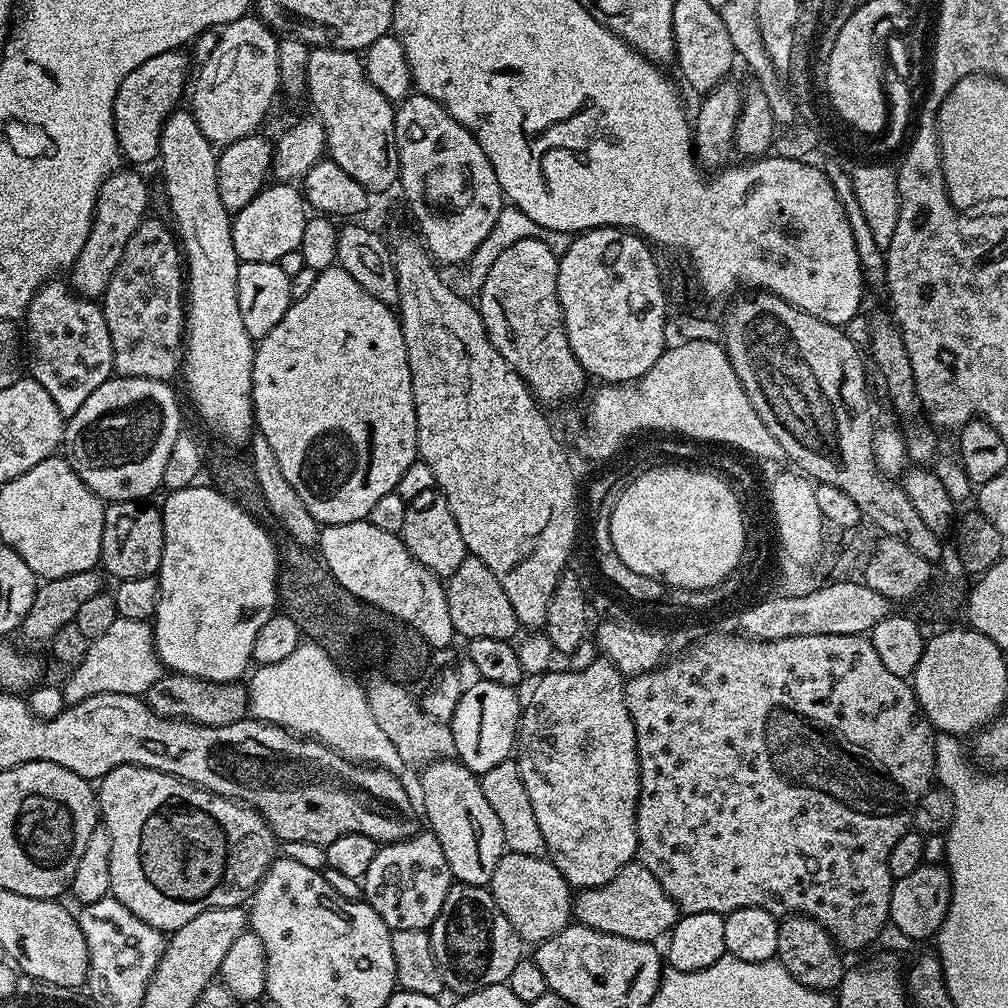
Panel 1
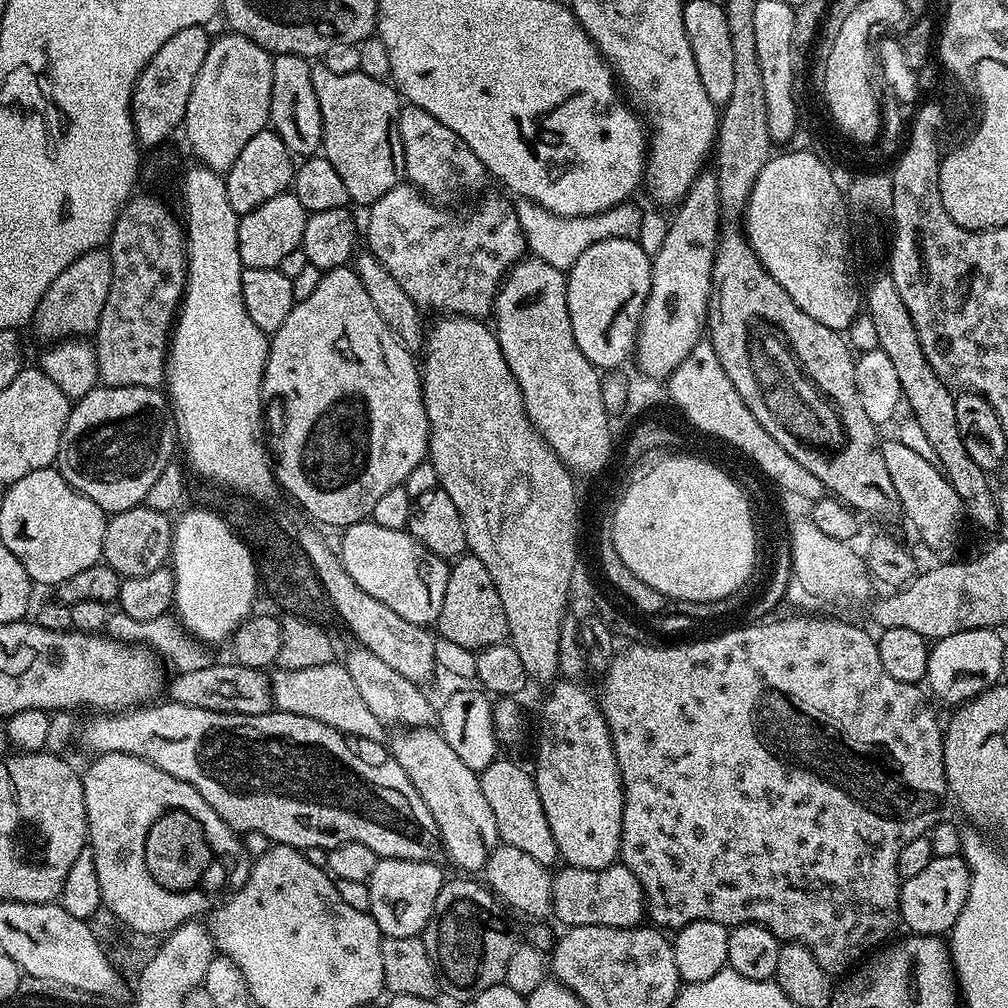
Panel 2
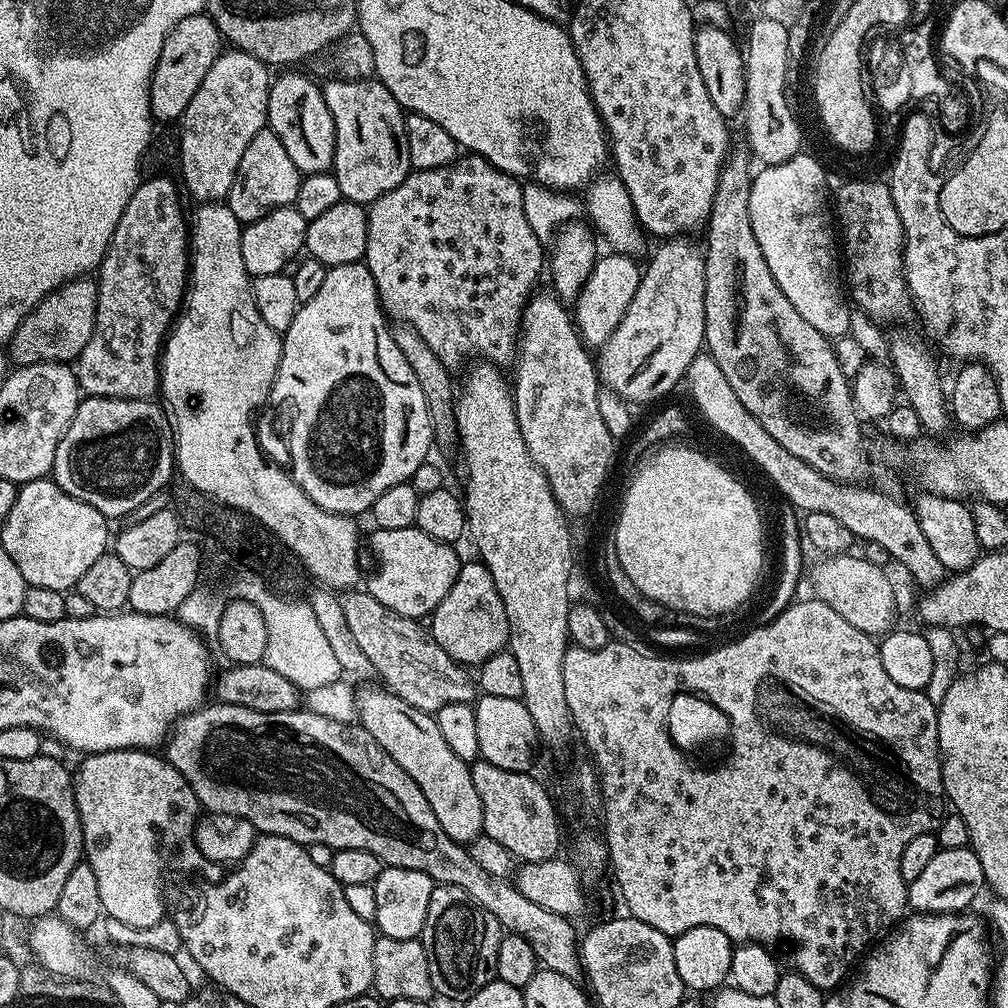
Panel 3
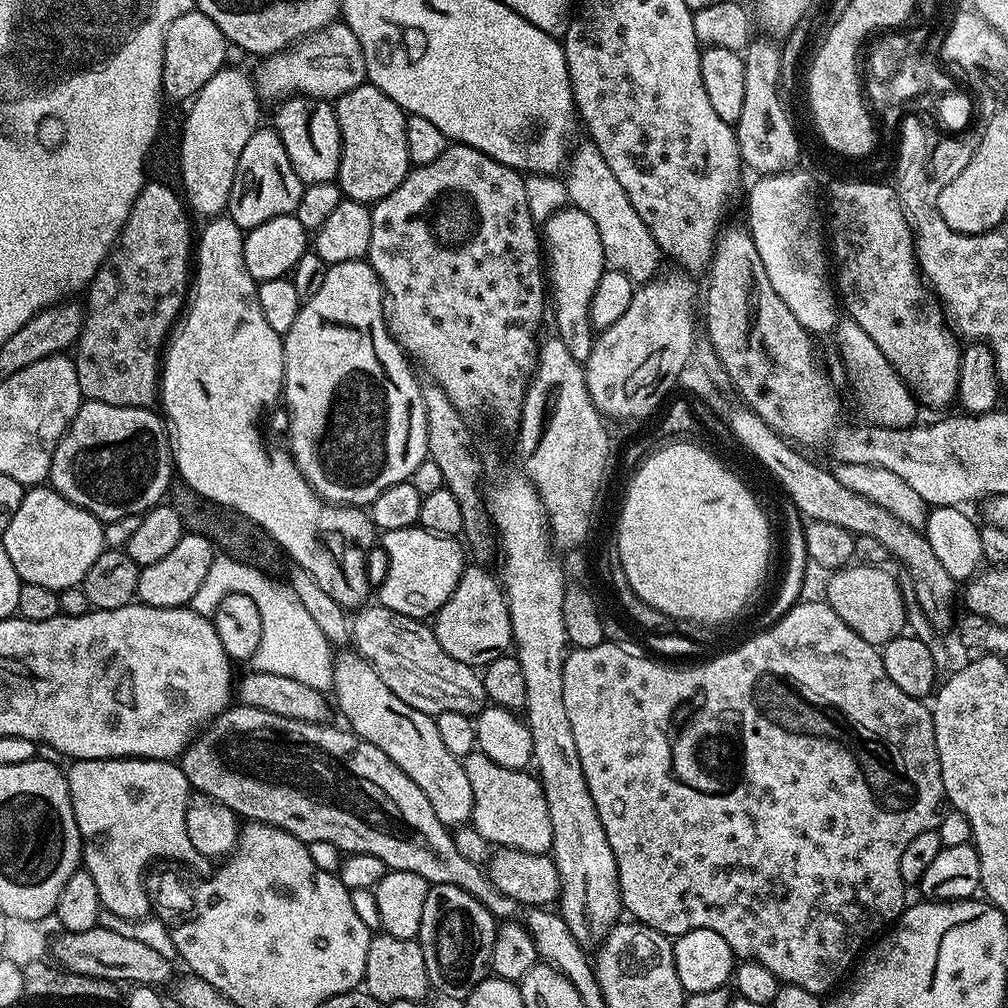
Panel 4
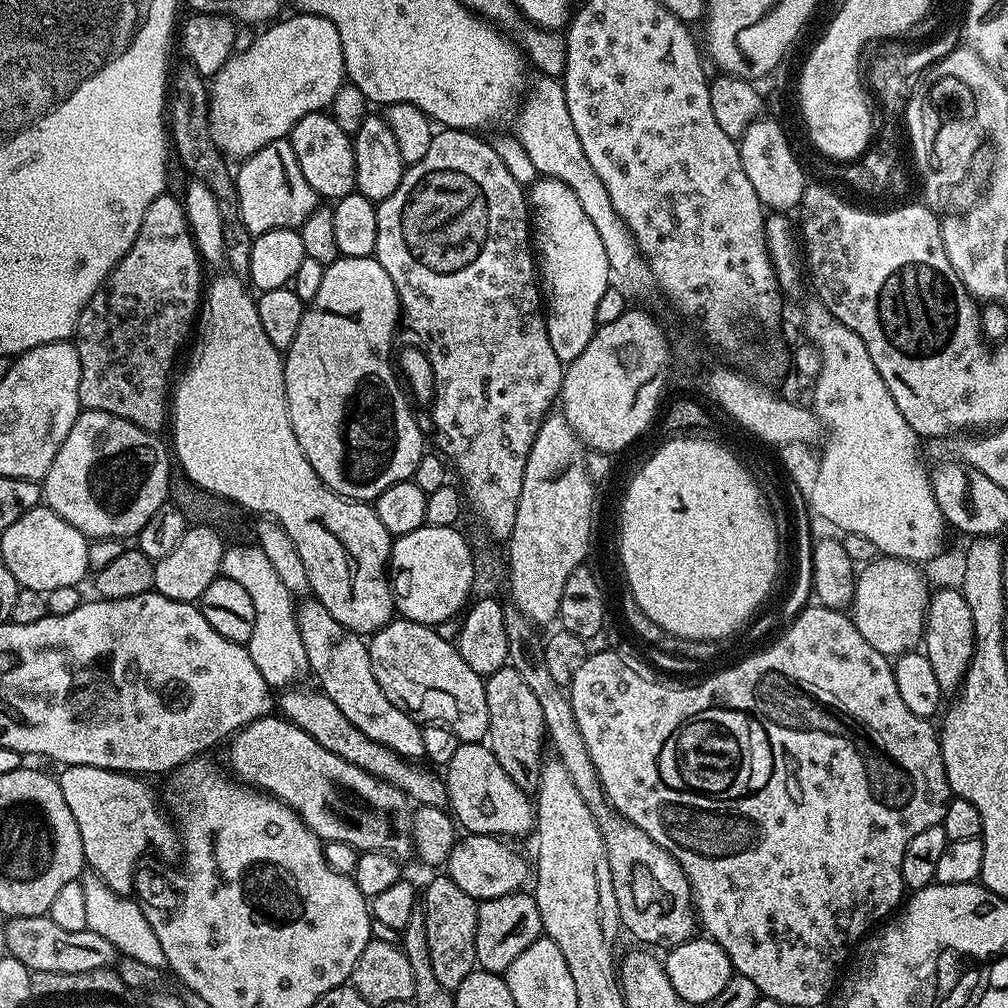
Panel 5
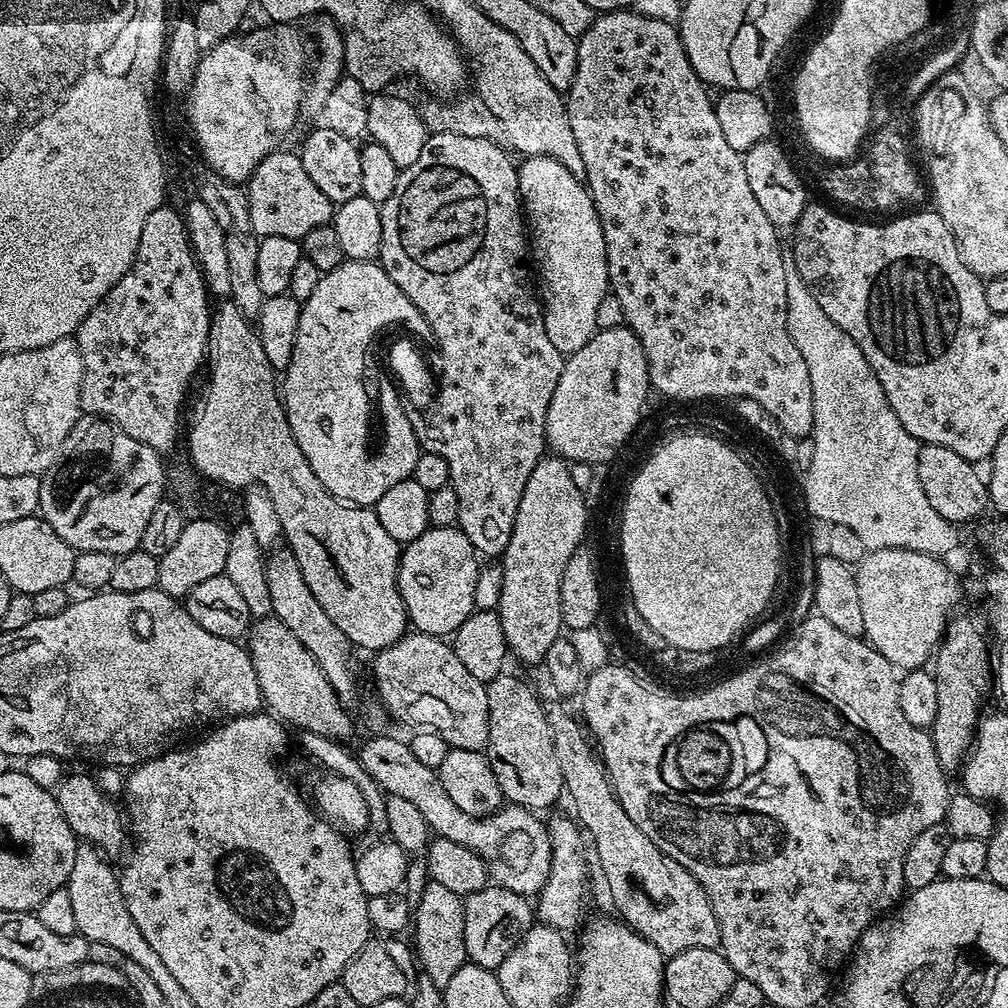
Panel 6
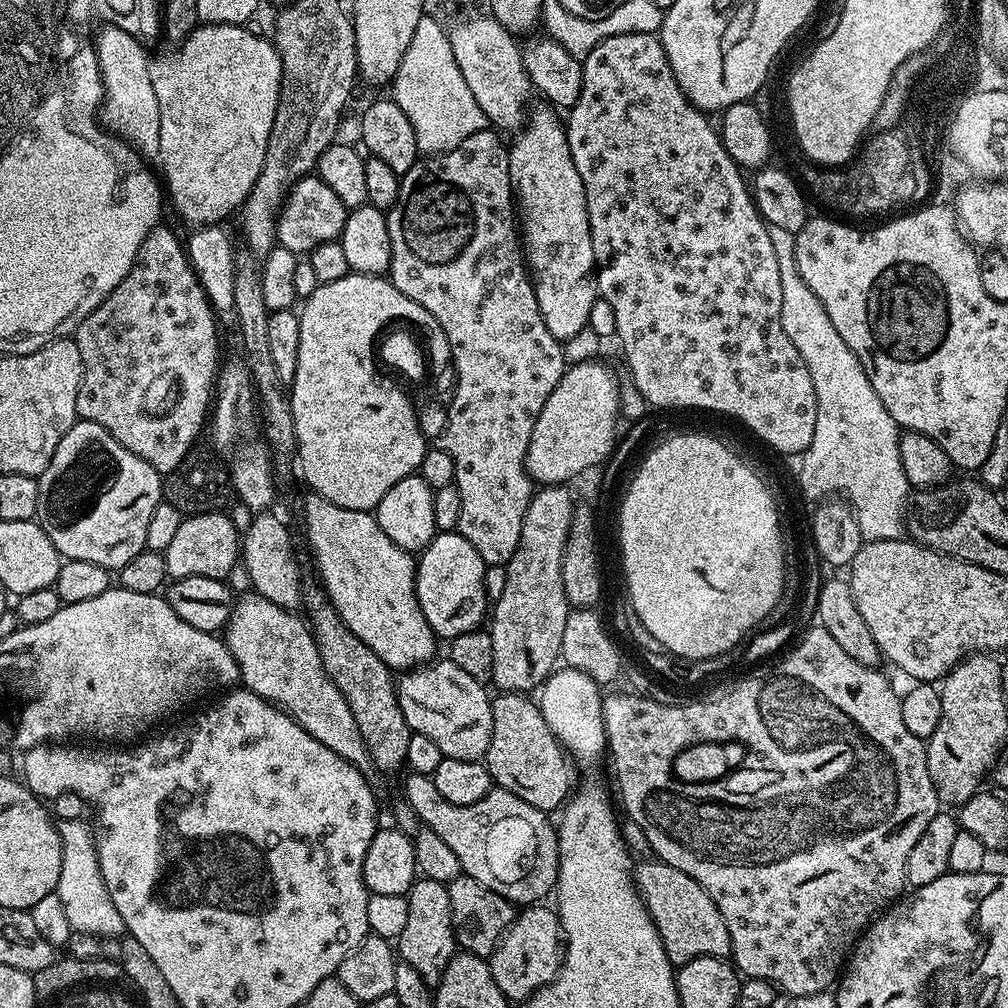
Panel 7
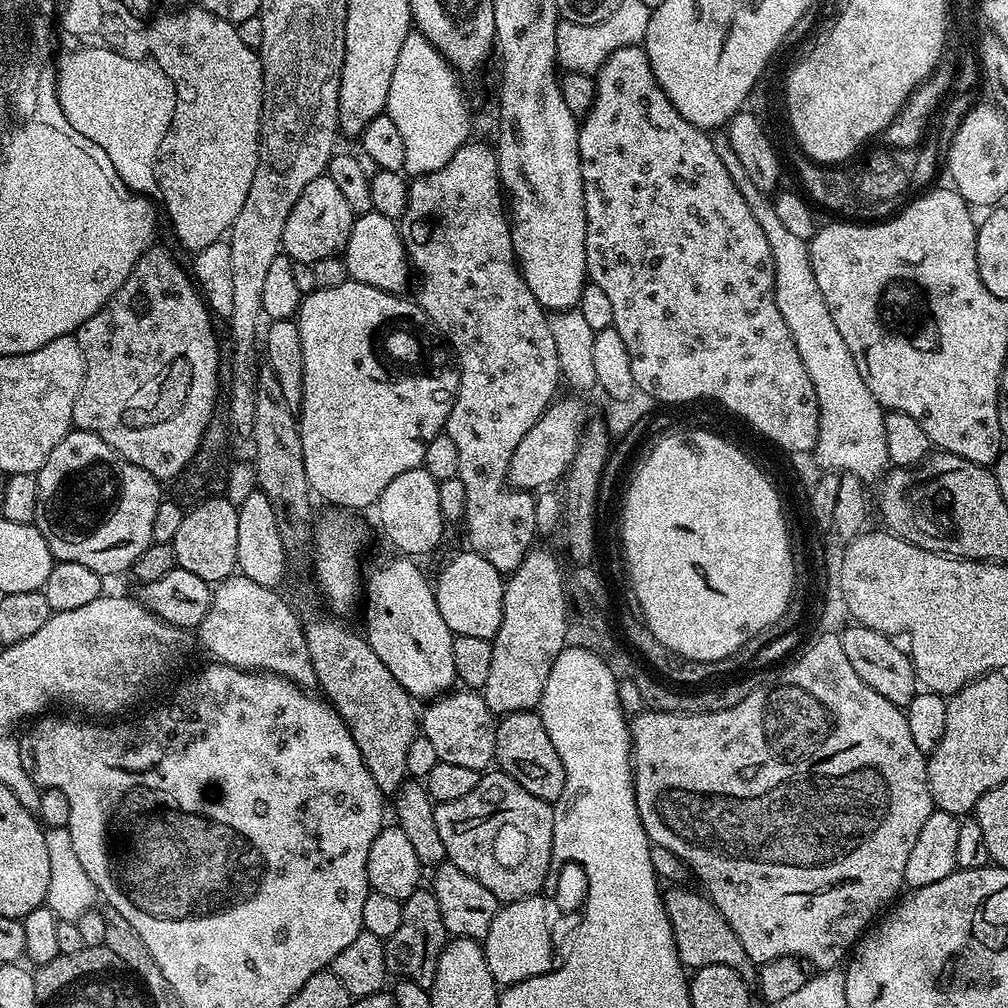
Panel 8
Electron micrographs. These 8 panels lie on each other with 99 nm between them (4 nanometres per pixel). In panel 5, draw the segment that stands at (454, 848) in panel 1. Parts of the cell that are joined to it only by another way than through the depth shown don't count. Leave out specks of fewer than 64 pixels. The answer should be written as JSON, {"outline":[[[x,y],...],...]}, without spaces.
{"outline":[[[312,598],[301,603],[295,609],[297,626],[301,632],[302,645],[305,646],[306,658],[311,675],[316,675],[319,691],[324,692],[366,734],[366,738],[374,738],[382,746],[394,750],[405,758],[424,756],[421,725],[407,712],[398,710],[386,694],[382,694],[382,686],[374,678],[374,670],[370,666],[370,654],[365,637],[359,632],[349,632],[322,606]]]}

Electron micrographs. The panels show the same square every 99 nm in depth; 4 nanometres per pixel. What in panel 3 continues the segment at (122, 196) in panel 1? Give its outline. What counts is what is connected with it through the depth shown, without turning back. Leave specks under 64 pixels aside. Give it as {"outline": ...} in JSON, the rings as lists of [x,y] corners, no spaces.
{"outline":[[[92,278],[68,280],[49,296],[36,303],[34,310],[14,330],[6,345],[7,355],[13,365],[59,364],[75,361],[82,354],[90,334],[94,334],[94,322],[98,310],[97,281]]]}

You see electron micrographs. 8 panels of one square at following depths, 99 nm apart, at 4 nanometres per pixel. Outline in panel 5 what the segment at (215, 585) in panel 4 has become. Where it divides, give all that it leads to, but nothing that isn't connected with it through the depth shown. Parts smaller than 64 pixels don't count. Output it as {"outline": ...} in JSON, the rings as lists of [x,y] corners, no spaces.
{"outline":[[[256,544],[251,546],[227,547],[223,556],[221,575],[245,587],[246,594],[254,604],[254,633],[247,642],[247,650],[254,664],[261,671],[269,687],[284,688],[309,673],[305,646],[302,645],[301,632],[297,626],[296,604],[293,595],[286,590],[284,583],[266,554]]]}

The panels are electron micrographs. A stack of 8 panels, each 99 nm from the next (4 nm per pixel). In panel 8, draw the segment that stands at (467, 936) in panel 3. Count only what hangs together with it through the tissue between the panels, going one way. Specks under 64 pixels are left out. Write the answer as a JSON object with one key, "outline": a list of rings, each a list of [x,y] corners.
{"outline":[[[421,886],[402,902],[402,922],[398,930],[384,941],[386,966],[393,977],[409,980],[418,986],[431,989],[434,974],[438,970],[438,958],[450,937],[442,922],[442,910],[438,910],[438,898],[431,887]]]}

